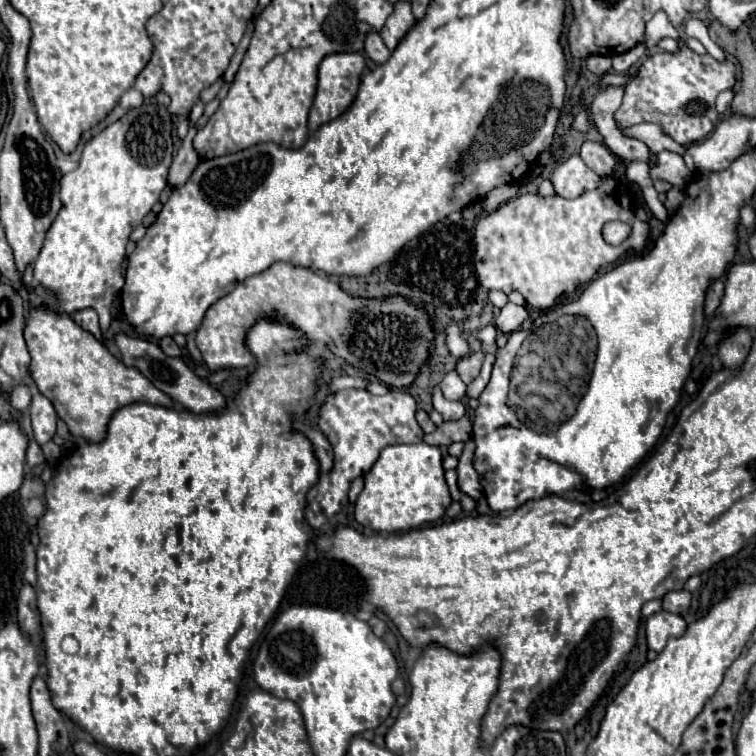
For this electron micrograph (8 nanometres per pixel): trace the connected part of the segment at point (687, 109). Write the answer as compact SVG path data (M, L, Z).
M681 45L677 53L655 53L641 63L637 75L625 85L625 97L615 111L619 127L633 127L639 123L655 123L681 145L703 141L719 121L715 99L721 91L733 89L737 83L737 69L731 59L717 61L709 53L693 53Z

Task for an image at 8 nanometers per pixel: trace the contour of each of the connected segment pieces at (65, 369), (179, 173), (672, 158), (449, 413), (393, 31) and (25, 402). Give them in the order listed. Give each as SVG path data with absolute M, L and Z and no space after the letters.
M33 307L29 311L27 323L25 323L25 341L31 353L31 379L35 381L37 389L53 403L57 415L67 423L69 431L75 437L83 437L85 441L101 441L107 431L107 423L111 415L125 405L131 405L135 401L145 401L153 405L163 405L171 407L171 399L159 391L145 375L141 375L135 367L125 367L119 359L115 359L103 343L99 343L91 333L83 331L69 315L51 311L49 307Z
M187 135L183 139L181 149L177 151L177 155L175 155L173 163L171 163L171 169L169 169L169 187L183 185L191 177L191 173L195 171L199 161L201 159L197 157L197 153L195 153L195 149L191 145L191 137Z
M663 151L663 153L657 155L657 161L649 169L649 175L651 175L653 181L661 179L661 181L669 181L671 185L683 187L689 181L691 171L683 163L683 157L681 155L671 153L671 151Z
M435 387L435 391L433 391L433 407L435 407L435 411L441 413L443 421L459 421L467 413L465 411L465 403L447 401L439 387Z
M397 1L393 5L391 17L387 19L387 23L385 23L383 31L381 31L383 43L393 51L413 23L415 23L415 17L411 13L411 5L407 1Z
M27 385L15 387L15 391L9 393L9 401L11 401L11 405L15 409L19 409L19 411L25 413L29 409L29 403L31 403L31 391L29 391L29 387Z

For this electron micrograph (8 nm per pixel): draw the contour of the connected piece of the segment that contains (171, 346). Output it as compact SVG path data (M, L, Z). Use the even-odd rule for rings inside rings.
M166 336L159 340L162 351L170 357L182 357L181 348L175 343L172 337Z

